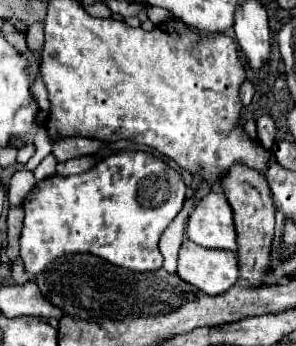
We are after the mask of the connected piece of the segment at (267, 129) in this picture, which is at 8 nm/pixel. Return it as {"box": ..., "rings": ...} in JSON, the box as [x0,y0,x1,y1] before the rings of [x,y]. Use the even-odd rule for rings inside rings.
{"box":[256,114,276,148],"rings":[[[268,114],[266,116],[260,116],[256,120],[256,132],[258,132],[260,144],[266,146],[266,148],[272,148],[274,138],[276,138],[276,126],[274,126],[274,120]]]}

